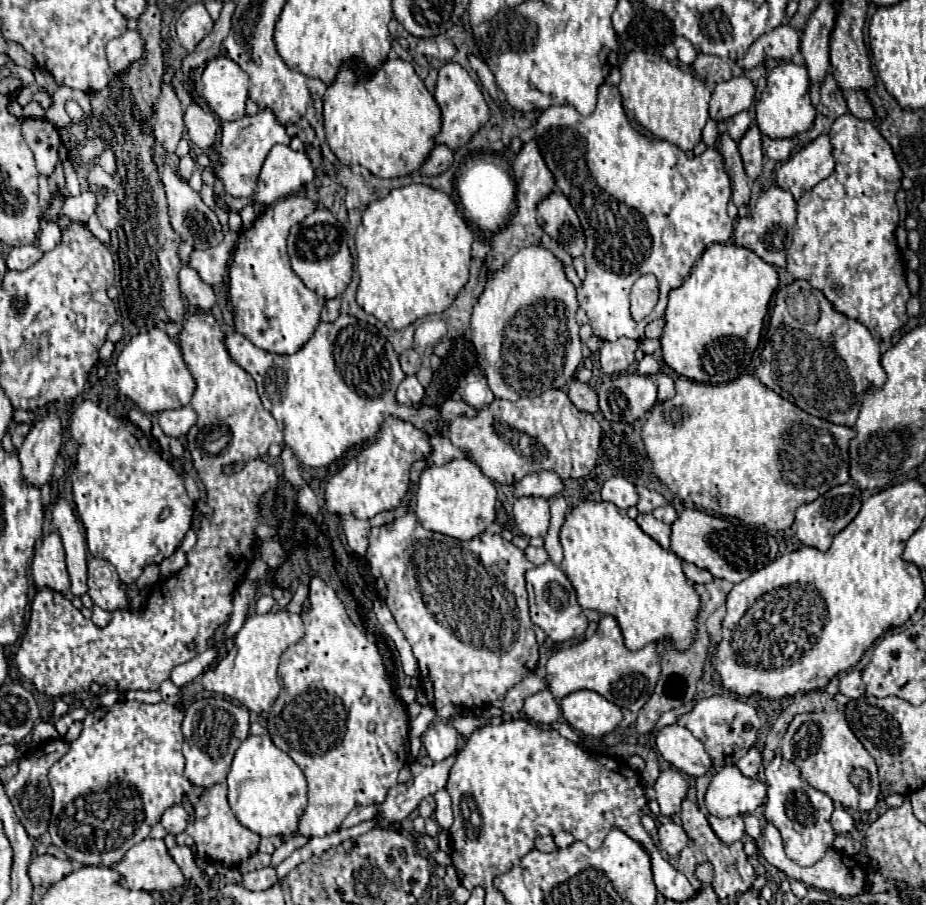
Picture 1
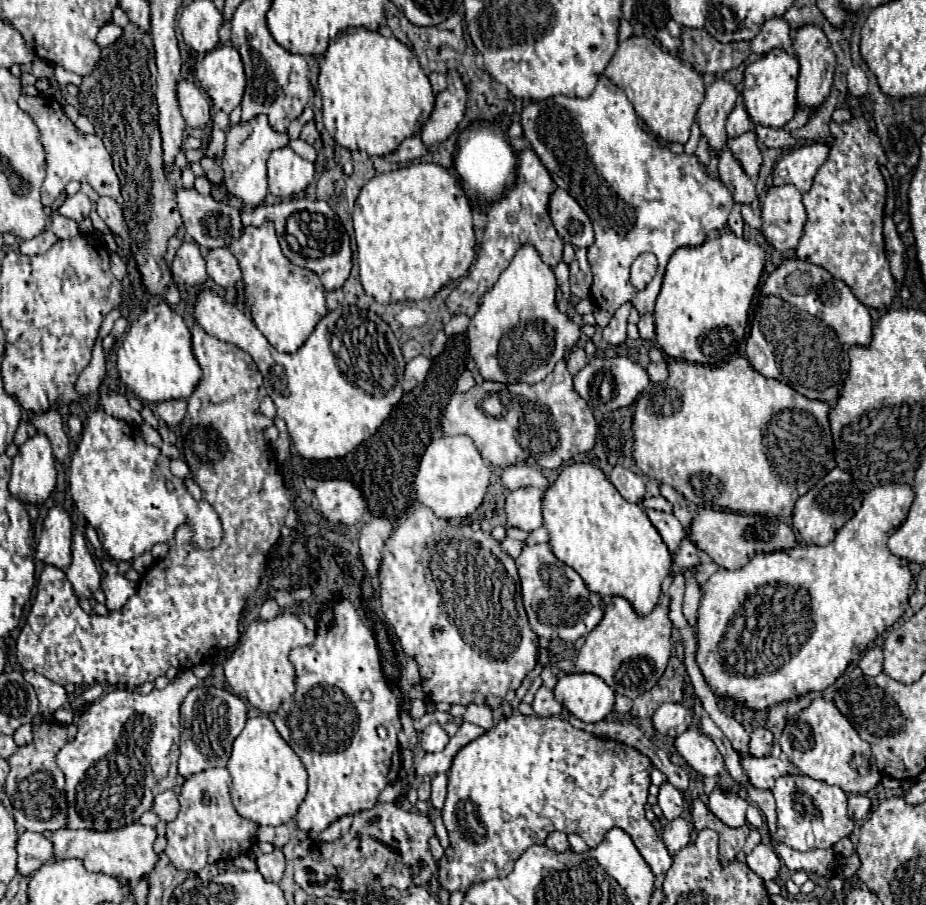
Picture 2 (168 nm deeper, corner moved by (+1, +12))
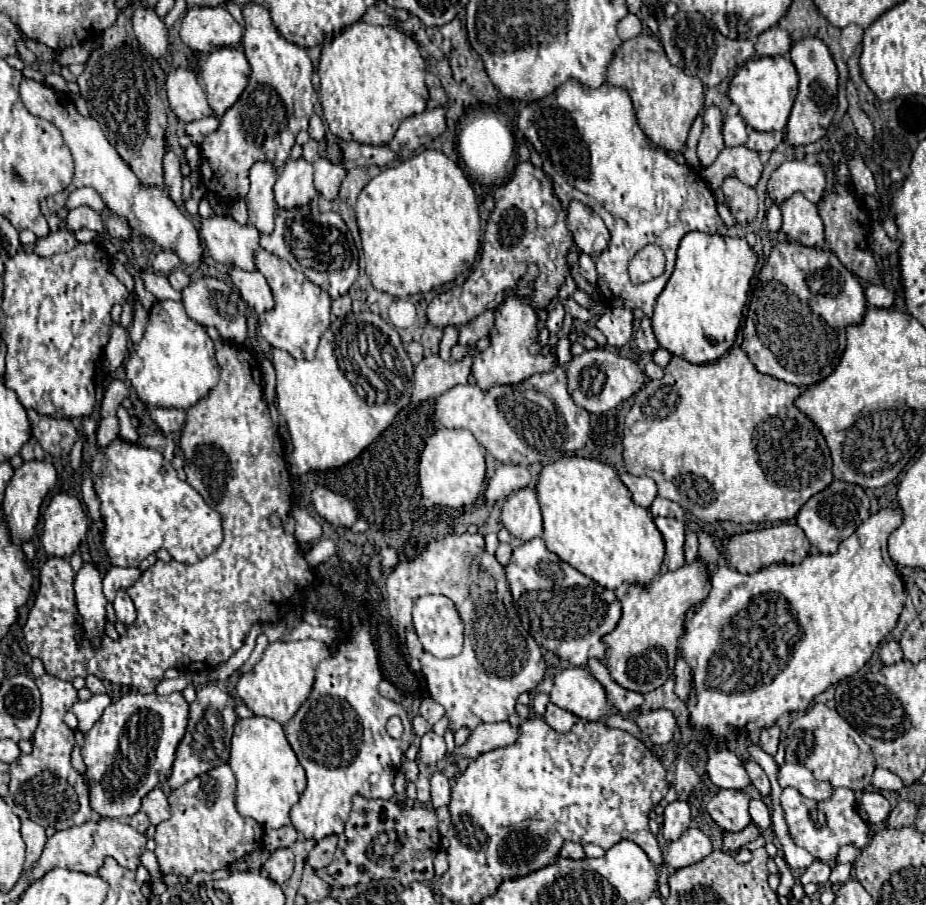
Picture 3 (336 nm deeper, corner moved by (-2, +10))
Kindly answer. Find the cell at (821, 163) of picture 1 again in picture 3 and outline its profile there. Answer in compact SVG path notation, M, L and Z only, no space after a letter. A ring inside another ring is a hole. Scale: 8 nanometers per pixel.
M787 160L773 170L767 184L767 192L777 204L787 200L793 192L801 192L807 200L817 204L825 192L825 184L825 172L821 164L809 164L805 160Z

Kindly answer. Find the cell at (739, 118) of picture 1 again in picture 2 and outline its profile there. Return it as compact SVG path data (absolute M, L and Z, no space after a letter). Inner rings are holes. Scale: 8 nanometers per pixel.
M738 100L736 106L734 106L734 110L730 112L730 116L728 116L728 120L726 120L726 132L728 132L730 138L736 138L736 136L740 136L740 134L750 132L752 128L754 128L754 124L750 122L750 118L748 118L748 114L746 114L746 108L744 108L742 102Z

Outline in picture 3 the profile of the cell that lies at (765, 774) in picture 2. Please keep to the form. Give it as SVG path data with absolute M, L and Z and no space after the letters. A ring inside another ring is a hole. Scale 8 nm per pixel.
M781 764L777 770L777 782L781 788L793 786L797 788L803 796L815 798L815 800L825 800L831 796L831 784L829 782L819 782L813 778L813 774L801 766L801 764Z

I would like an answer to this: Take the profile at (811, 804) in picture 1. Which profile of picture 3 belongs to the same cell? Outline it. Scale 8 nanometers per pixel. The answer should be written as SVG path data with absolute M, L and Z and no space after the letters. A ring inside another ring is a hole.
M785 788L781 792L781 806L793 842L829 866L835 866L835 854L841 846L851 844L855 848L865 848L869 842L869 826L859 818L855 796L847 788L835 788L833 796L823 802L803 798L795 788Z

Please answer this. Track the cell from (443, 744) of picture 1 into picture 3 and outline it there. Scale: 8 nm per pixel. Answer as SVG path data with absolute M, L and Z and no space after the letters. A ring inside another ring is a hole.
M427 732L423 738L421 738L421 748L419 748L419 758L425 762L425 764L437 764L445 758L447 754L447 746L445 746L445 740L443 736L435 734L435 732Z

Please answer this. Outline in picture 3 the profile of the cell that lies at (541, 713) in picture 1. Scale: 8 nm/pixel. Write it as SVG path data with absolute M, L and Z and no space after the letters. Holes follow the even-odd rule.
M551 702L547 704L547 710L545 710L543 718L545 718L545 722L547 722L553 730L557 730L557 732L569 732L571 726L579 720L579 718L575 718L571 712L561 710L559 706L555 706L555 704L551 704Z

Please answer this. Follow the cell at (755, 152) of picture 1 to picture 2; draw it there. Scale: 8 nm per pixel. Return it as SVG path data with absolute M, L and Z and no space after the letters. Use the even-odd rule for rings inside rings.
M746 132L744 136L730 138L728 140L728 148L730 148L732 156L740 162L744 172L750 178L756 178L758 172L760 172L760 164L762 164L762 154L760 154L758 144L756 144L756 134L754 132Z

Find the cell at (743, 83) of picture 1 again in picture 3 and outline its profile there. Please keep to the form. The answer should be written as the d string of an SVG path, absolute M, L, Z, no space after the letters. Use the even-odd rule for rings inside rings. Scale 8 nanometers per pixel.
M707 106L703 112L703 134L697 146L697 154L703 166L711 166L719 152L725 148L723 142L723 112L719 106Z

